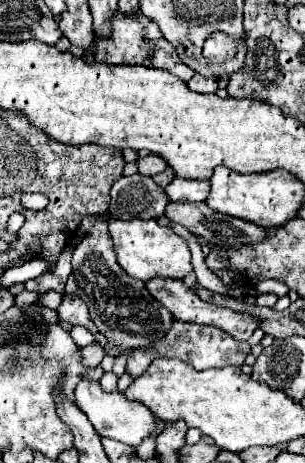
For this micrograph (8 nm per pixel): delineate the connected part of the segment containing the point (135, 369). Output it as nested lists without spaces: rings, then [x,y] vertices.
[[[175,320],[173,328],[169,330],[169,334],[159,340],[157,344],[153,344],[149,350],[131,350],[127,354],[127,372],[135,378],[141,376],[141,372],[145,372],[145,368],[157,358],[157,356],[165,356],[165,358],[179,358],[185,364],[193,366],[193,368],[223,368],[223,366],[243,366],[245,356],[251,352],[249,342],[241,342],[235,340],[233,336],[229,336],[225,330],[217,328],[217,326],[203,326],[203,324],[185,324]]]

